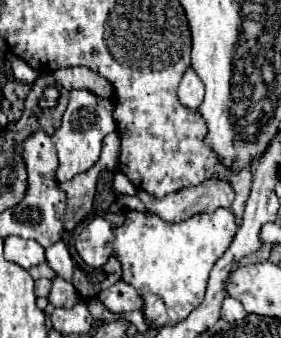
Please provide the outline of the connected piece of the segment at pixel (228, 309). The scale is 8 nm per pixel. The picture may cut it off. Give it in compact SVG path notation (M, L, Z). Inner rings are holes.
M227 298L227 302L223 302L223 310L221 310L221 318L227 318L229 322L239 322L239 320L243 320L247 316L247 312L245 312L245 308L243 308L243 304L239 302L239 300L235 300L235 298Z

